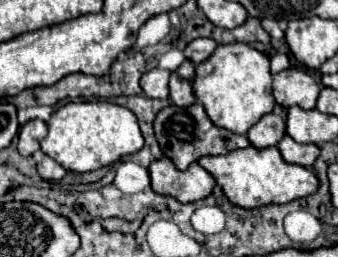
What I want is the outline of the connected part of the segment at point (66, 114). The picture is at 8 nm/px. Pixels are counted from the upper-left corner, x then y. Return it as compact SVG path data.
M111 102L65 104L51 114L49 134L41 140L41 150L71 172L91 172L115 164L121 156L143 148L143 134L131 110Z

